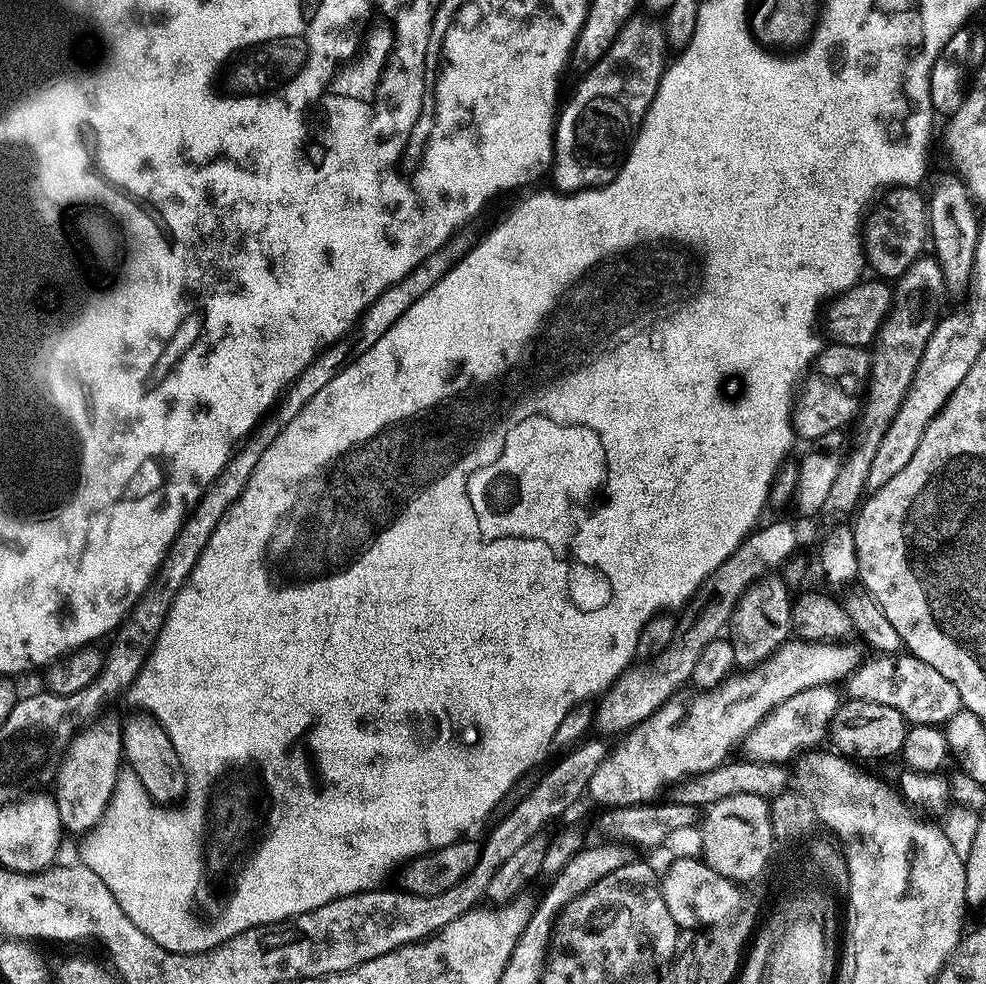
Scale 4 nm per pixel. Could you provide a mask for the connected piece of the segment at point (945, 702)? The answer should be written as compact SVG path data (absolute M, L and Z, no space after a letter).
M911 653L882 654L863 661L847 677L845 695L852 700L881 705L885 710L903 715L907 723L940 726L961 711L963 704L958 688L938 670Z

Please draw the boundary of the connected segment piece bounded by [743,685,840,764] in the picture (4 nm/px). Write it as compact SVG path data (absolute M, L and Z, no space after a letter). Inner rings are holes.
M831 685L812 687L781 702L747 734L743 747L745 759L780 764L790 757L793 759L795 751L800 754L819 747L819 743L827 737L830 721L840 703L833 699L831 688Z

